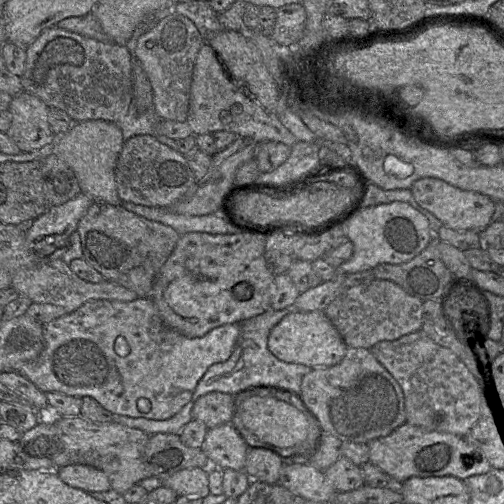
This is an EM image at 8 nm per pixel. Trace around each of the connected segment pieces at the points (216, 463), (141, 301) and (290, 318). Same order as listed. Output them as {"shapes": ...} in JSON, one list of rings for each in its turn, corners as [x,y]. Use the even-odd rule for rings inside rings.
{"shapes":[[[[229,422],[208,428],[202,450],[211,466],[244,471],[248,447]]],[[[137,297],[131,301],[108,299],[91,300],[76,310],[43,324],[43,349],[41,353],[35,361],[24,365],[18,372],[34,383],[44,393],[59,392],[79,398],[88,396],[95,399],[103,408],[113,414],[164,420],[175,415],[189,402],[197,383],[211,365],[224,362],[230,357],[239,335],[239,324],[230,323],[218,326],[202,337],[188,338],[165,325],[150,297]]],[[[294,311],[284,316],[270,331],[268,349],[279,360],[310,368],[330,367],[344,358],[347,345],[324,311]]]]}

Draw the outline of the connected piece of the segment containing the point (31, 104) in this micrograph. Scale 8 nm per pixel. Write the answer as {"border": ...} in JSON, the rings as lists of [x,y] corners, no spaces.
{"border":[[[21,92],[13,97],[9,111],[12,123],[6,134],[21,152],[47,150],[56,141],[49,122],[50,107],[37,96]]]}

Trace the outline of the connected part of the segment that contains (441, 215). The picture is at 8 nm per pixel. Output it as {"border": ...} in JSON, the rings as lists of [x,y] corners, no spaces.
{"border":[[[421,178],[410,187],[416,202],[433,214],[441,223],[456,231],[478,230],[487,227],[495,211],[495,201],[490,197],[474,191],[454,187],[437,178]]]}

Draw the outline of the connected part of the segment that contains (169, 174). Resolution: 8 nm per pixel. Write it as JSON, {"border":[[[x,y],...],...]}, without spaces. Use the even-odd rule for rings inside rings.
{"border":[[[138,135],[125,141],[115,166],[115,183],[121,202],[157,208],[170,208],[197,189],[185,157],[159,143],[151,135]]]}

